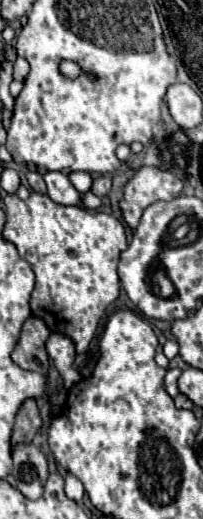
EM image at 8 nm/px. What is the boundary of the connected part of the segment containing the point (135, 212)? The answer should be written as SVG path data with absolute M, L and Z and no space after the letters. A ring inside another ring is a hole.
M141 167L125 185L125 195L121 201L123 219L131 229L135 229L145 207L163 199L173 199L181 193L183 181L171 171L163 171L157 167Z

